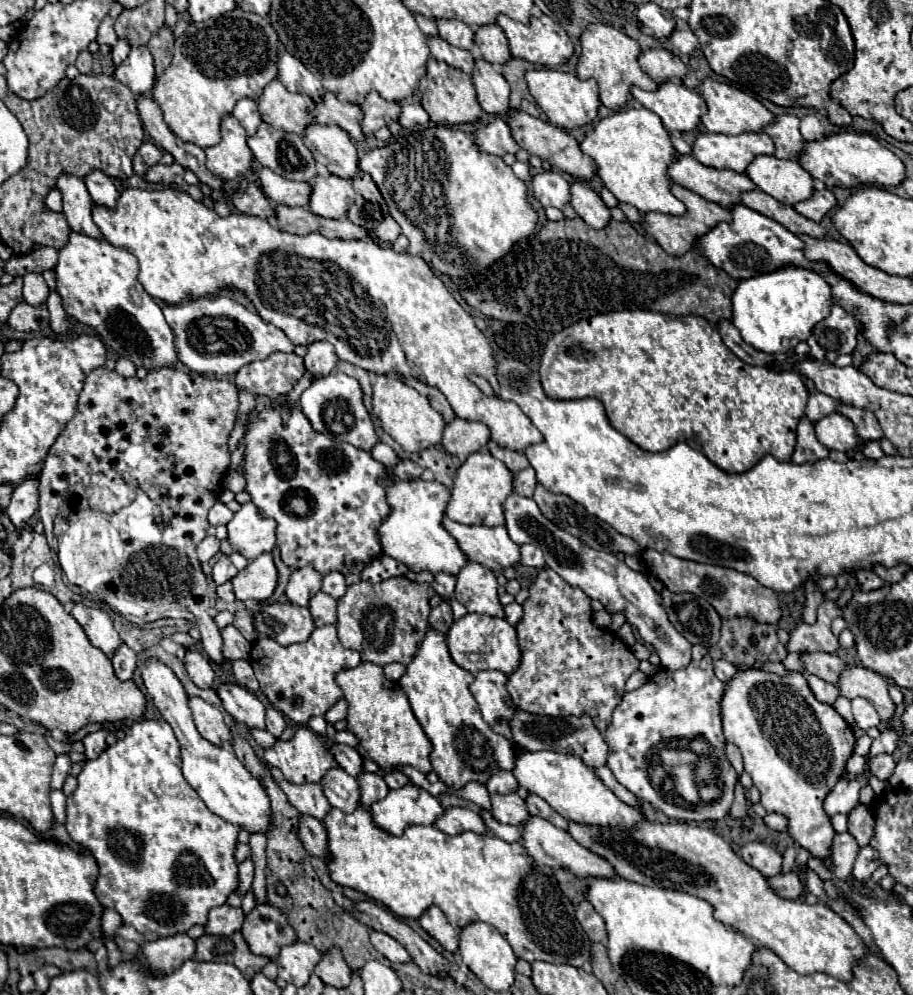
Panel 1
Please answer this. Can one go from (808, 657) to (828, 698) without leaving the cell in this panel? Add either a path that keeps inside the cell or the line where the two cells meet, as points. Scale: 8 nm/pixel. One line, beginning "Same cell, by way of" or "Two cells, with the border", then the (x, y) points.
Two cells, with the border (806, 675), (818, 676), (819, 678), (821, 678), (821, 680), (825, 680), (825, 682), (829, 682), (829, 684), (836, 685)

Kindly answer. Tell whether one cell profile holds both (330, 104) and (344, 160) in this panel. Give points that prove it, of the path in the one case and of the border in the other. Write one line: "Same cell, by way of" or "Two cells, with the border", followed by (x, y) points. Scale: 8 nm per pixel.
Two cells, with the border (312, 121), (324, 125), (336, 124), (337, 126), (343, 128), (345, 132), (348, 132), (349, 136), (352, 138), (352, 141), (356, 142)

